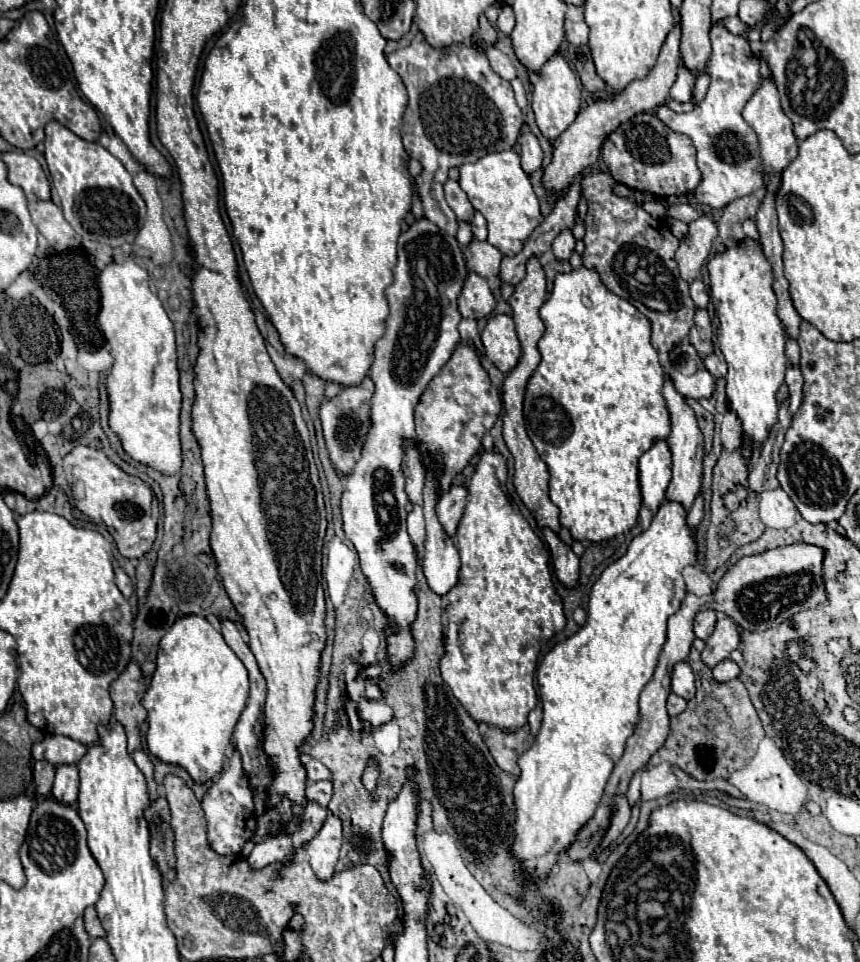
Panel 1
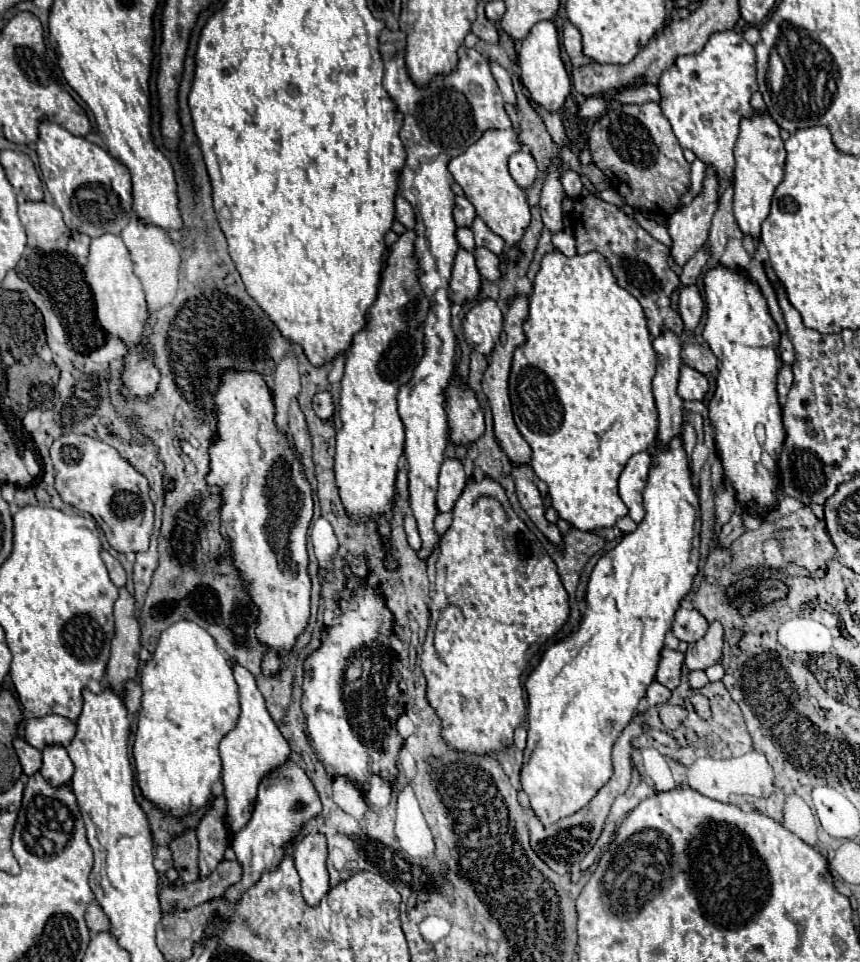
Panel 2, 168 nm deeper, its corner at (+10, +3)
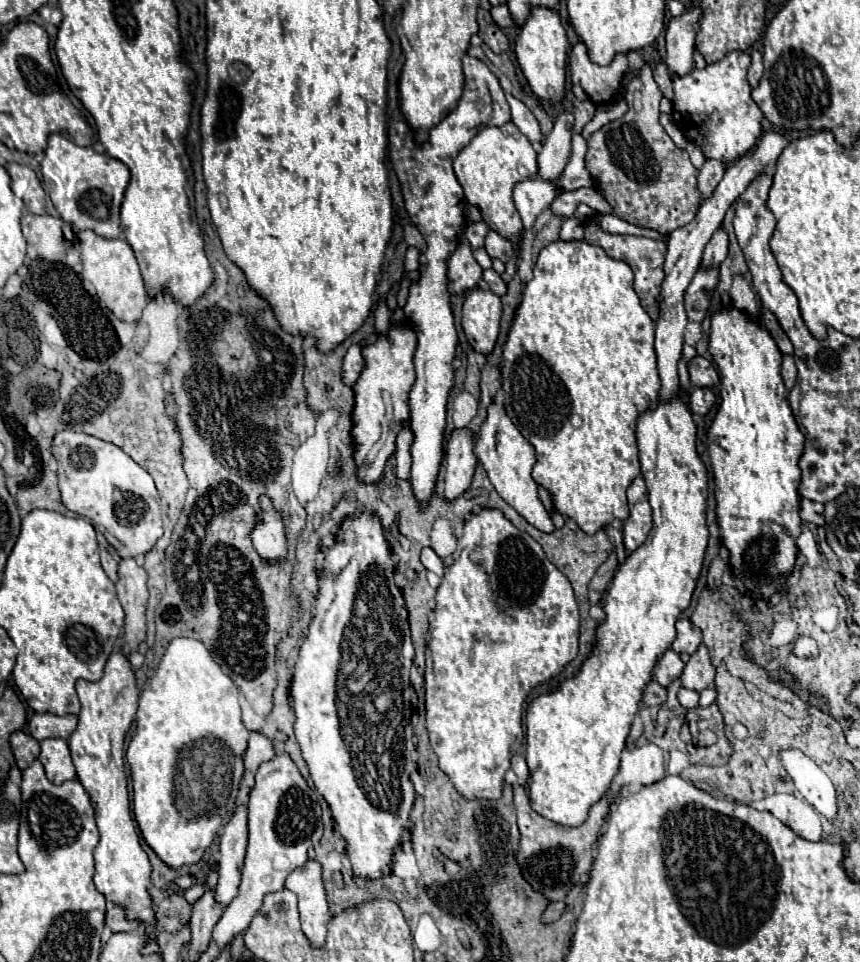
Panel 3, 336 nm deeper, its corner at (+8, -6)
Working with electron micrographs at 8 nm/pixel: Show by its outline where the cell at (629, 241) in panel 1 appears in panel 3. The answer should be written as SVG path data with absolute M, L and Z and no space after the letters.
M591 220L585 226L585 242L601 246L611 258L623 260L631 266L635 272L635 292L641 298L641 306L645 312L657 320L659 318L659 292L661 292L661 282L665 278L663 274L663 260L665 260L665 248L667 244L663 240L653 240L653 238L643 238L643 236L617 236L617 234L607 234L599 228L597 220Z

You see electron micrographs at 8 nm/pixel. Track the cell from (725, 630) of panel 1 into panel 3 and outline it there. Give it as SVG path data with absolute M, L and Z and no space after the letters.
M701 644L697 652L691 654L689 662L685 664L685 670L681 674L681 684L683 688L701 692L713 686L713 678L715 678L715 668L709 660L709 650Z

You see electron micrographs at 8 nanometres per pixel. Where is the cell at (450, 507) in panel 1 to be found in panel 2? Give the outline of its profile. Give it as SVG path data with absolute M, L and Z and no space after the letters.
M447 459L441 465L439 491L437 491L437 509L441 513L449 513L453 509L453 505L455 505L457 497L461 495L465 483L467 483L467 477L465 477L461 461Z

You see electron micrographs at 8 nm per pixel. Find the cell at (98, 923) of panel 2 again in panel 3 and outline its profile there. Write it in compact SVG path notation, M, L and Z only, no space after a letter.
M109 904L105 924L113 932L133 932L133 930L143 928L143 924L137 924L137 920L125 920L125 910L121 906L117 906L117 904Z

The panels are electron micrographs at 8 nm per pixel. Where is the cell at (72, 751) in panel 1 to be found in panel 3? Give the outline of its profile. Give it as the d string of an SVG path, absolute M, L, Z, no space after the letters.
M51 712L33 714L27 726L29 726L29 734L39 742L45 738L65 738L67 740L77 728L77 716L75 714L57 716Z

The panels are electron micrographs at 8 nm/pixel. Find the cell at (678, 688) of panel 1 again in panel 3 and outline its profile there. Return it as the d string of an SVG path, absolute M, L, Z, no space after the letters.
M669 648L669 650L665 650L665 652L659 656L657 666L655 666L655 670L653 670L653 678L655 678L661 686L667 688L673 680L677 680L677 678L681 676L683 666L685 666L685 664L683 664L683 660L679 658L679 654Z

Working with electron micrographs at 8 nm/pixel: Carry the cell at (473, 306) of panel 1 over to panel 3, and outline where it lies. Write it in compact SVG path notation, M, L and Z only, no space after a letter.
M465 240L459 242L455 252L451 252L449 264L447 264L449 288L455 294L463 294L477 286L477 282L481 280L481 274L483 274L483 270L477 264L477 260L473 258L473 248L469 244L465 244Z

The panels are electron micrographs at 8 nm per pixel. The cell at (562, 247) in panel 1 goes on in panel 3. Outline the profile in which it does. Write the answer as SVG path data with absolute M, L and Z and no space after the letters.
M561 112L551 134L545 138L545 144L539 152L539 176L543 180L555 180L563 172L569 154L571 154L571 136L573 136L573 114Z

